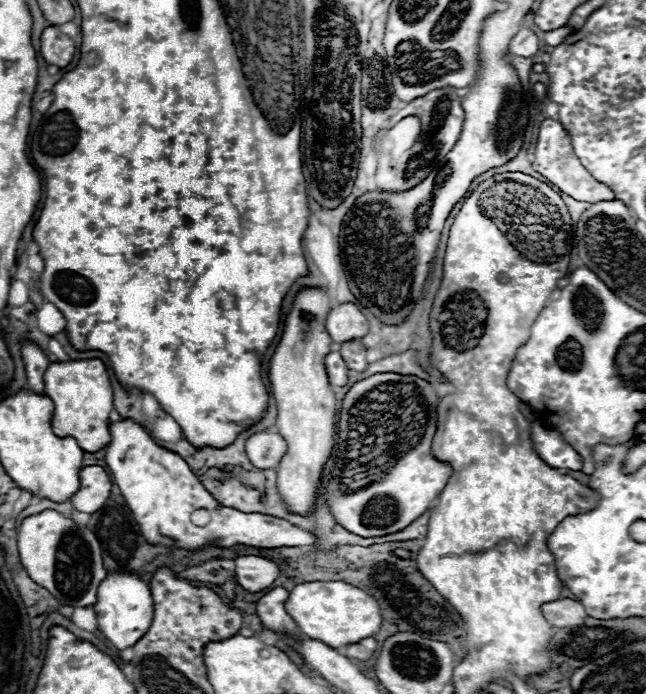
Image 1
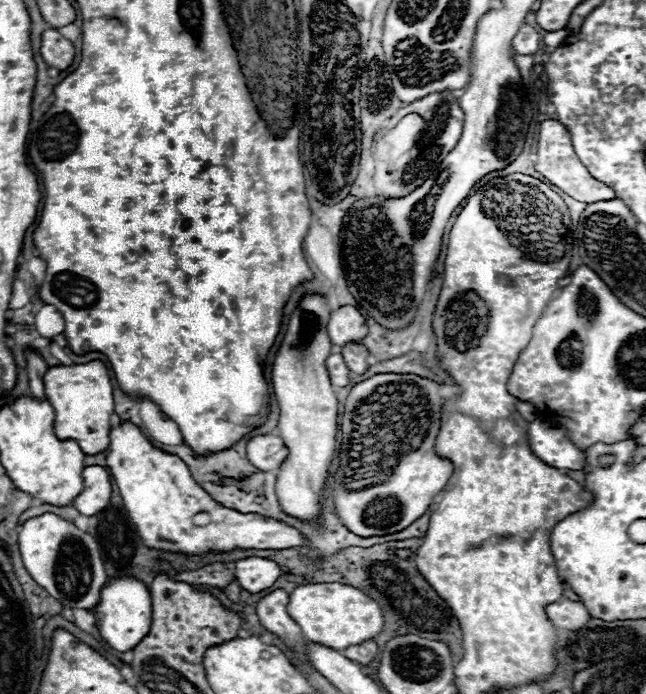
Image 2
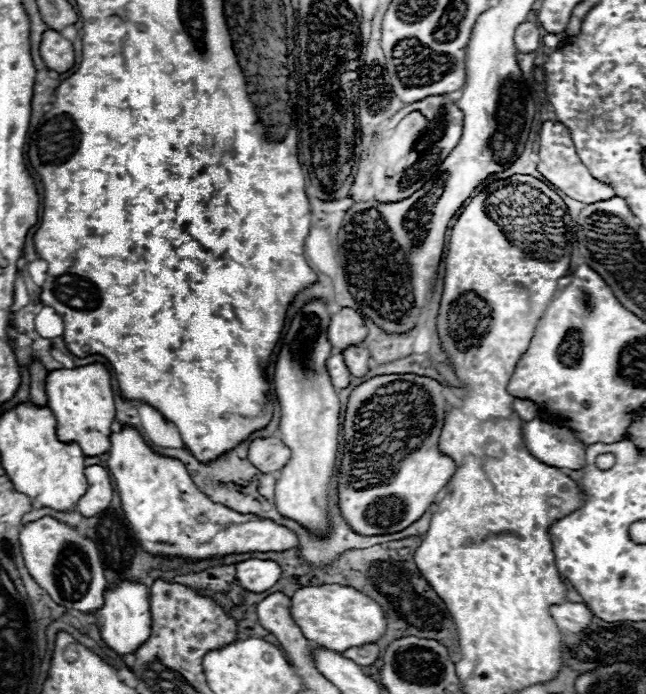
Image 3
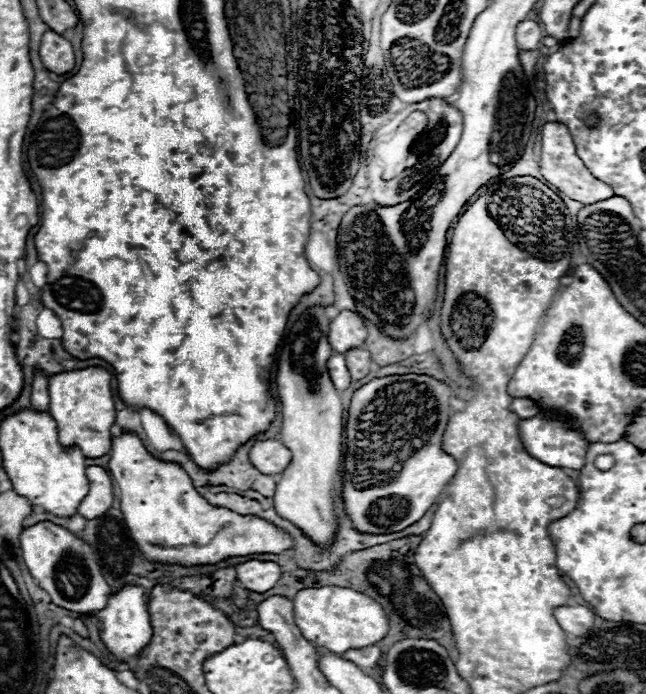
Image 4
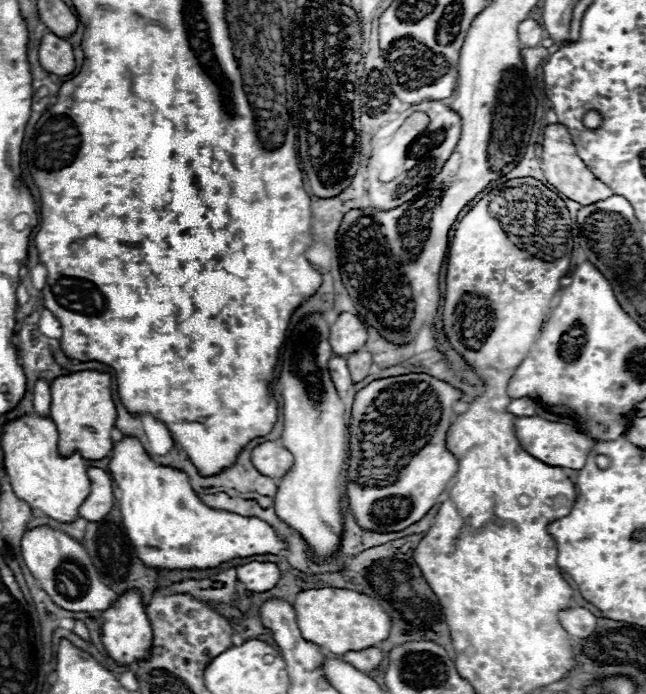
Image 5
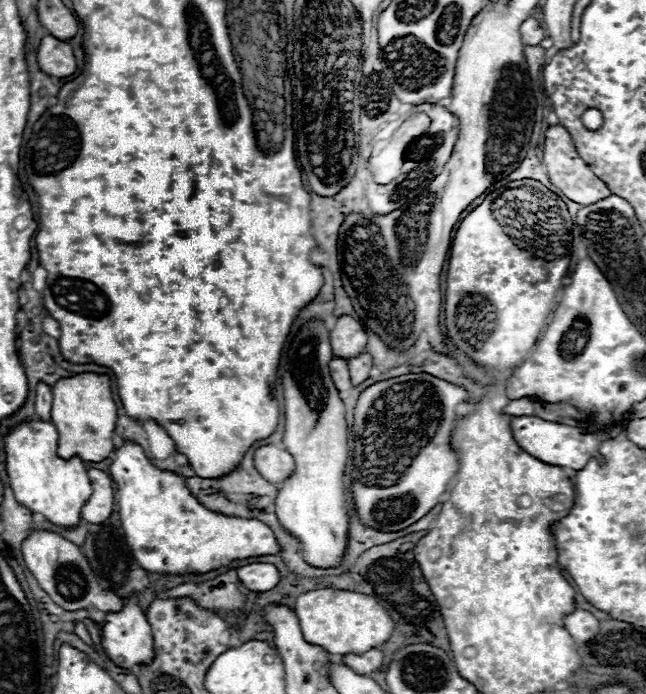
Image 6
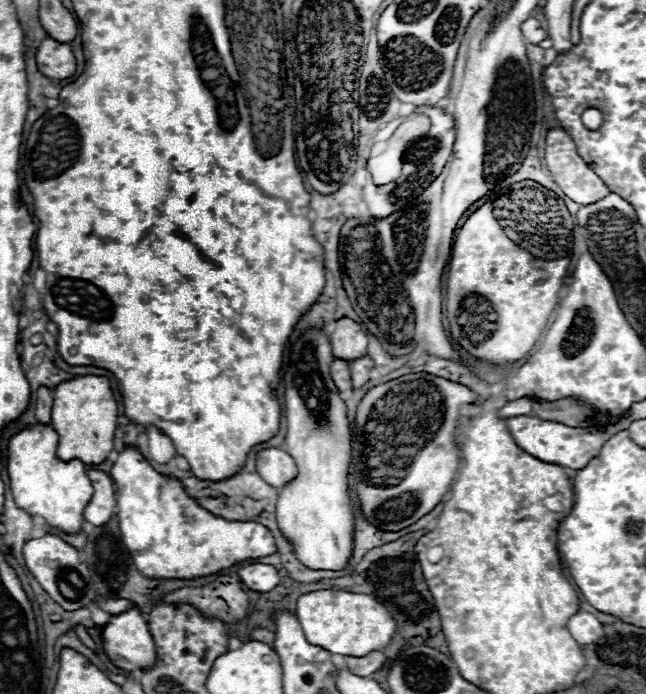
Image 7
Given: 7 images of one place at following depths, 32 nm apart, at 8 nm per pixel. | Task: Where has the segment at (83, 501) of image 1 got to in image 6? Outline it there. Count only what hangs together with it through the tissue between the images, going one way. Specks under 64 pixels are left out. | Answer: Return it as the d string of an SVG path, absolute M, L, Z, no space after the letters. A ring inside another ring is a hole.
M88 470L88 478L92 482L92 496L82 508L82 518L90 524L102 524L114 512L114 482L102 470Z

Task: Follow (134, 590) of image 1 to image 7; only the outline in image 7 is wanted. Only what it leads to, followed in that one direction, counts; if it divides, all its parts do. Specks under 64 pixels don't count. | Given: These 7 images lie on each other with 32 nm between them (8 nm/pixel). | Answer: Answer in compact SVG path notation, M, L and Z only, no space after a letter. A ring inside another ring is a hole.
M138 610L112 616L102 632L102 646L114 666L134 672L148 670L156 664L156 648L148 622Z

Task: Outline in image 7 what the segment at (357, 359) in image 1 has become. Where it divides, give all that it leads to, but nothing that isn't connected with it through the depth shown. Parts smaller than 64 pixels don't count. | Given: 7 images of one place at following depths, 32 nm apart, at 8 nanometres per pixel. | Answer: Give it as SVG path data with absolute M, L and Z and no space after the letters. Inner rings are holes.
M364 356L364 358L356 360L356 362L350 362L350 374L352 374L354 388L362 388L370 380L372 366L374 366L374 362L368 356Z

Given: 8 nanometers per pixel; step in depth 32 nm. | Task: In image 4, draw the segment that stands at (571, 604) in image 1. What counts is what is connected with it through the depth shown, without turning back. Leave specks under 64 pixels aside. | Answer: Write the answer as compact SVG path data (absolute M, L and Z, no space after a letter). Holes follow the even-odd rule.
M562 606L554 614L560 628L572 636L588 636L596 618L586 606Z

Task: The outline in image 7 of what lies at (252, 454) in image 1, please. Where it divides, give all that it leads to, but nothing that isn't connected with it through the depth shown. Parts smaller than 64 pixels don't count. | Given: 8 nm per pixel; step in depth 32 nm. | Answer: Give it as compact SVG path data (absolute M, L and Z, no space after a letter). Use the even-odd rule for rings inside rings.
M280 448L260 450L258 458L256 458L256 468L258 468L258 474L262 476L262 480L268 482L270 486L274 486L276 490L284 488L298 474L292 456Z

